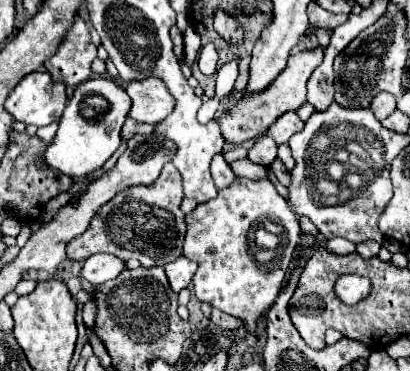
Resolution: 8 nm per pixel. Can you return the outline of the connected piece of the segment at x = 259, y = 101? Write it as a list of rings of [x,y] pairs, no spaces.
[[[316,46],[316,48],[310,48],[310,50],[294,52],[288,58],[286,70],[260,94],[250,94],[248,96],[244,92],[238,92],[236,104],[230,110],[222,112],[222,116],[218,118],[224,140],[230,142],[230,144],[236,144],[236,146],[240,146],[244,142],[250,142],[250,140],[256,140],[258,136],[266,134],[266,130],[270,128],[270,124],[276,118],[280,118],[286,112],[298,112],[298,108],[306,102],[306,82],[312,76],[312,72],[316,70],[316,66],[322,62],[324,50],[326,48]]]

